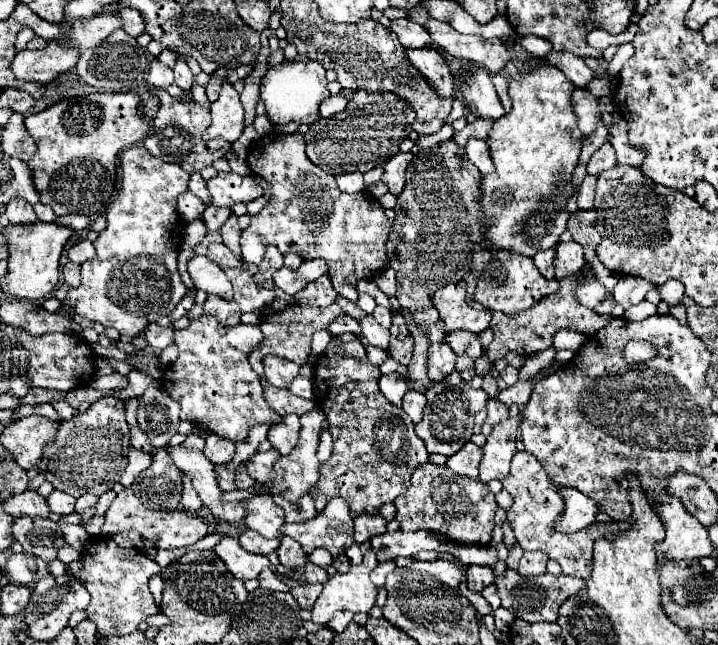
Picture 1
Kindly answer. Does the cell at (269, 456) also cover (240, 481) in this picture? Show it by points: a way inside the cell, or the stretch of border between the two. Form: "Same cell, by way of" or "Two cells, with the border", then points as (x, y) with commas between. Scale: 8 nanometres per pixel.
Two cells, with the border (244, 465), (246, 471), (248, 472), (248, 475), (250, 475), (252, 479), (256, 480), (258, 486)

